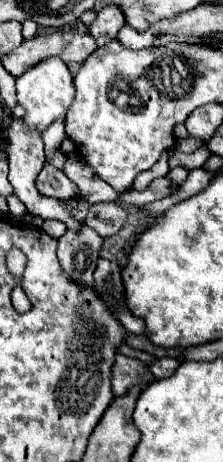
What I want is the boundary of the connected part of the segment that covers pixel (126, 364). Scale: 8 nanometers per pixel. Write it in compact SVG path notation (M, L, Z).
M117 354L115 356L115 362L113 362L113 368L111 368L111 384L113 384L113 394L115 396L123 396L131 384L141 384L141 386L147 386L153 382L153 376L149 372L149 368L145 364L141 364L139 360L135 358L127 358L127 356L121 356Z

